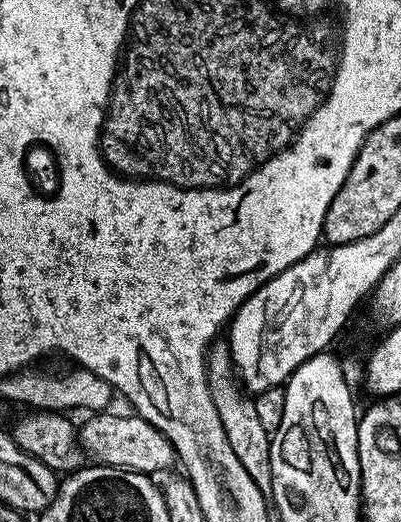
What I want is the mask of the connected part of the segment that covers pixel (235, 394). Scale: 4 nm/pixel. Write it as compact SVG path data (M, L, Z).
M215 341L206 356L206 379L210 381L212 400L216 404L216 412L220 412L220 424L224 424L224 436L228 436L228 444L232 444L232 452L236 452L236 460L244 466L253 483L260 488L261 494L268 501L272 500L272 474L270 458L271 431L260 424L256 416L254 398L240 385L236 377L234 361L230 355L229 345L225 341Z

